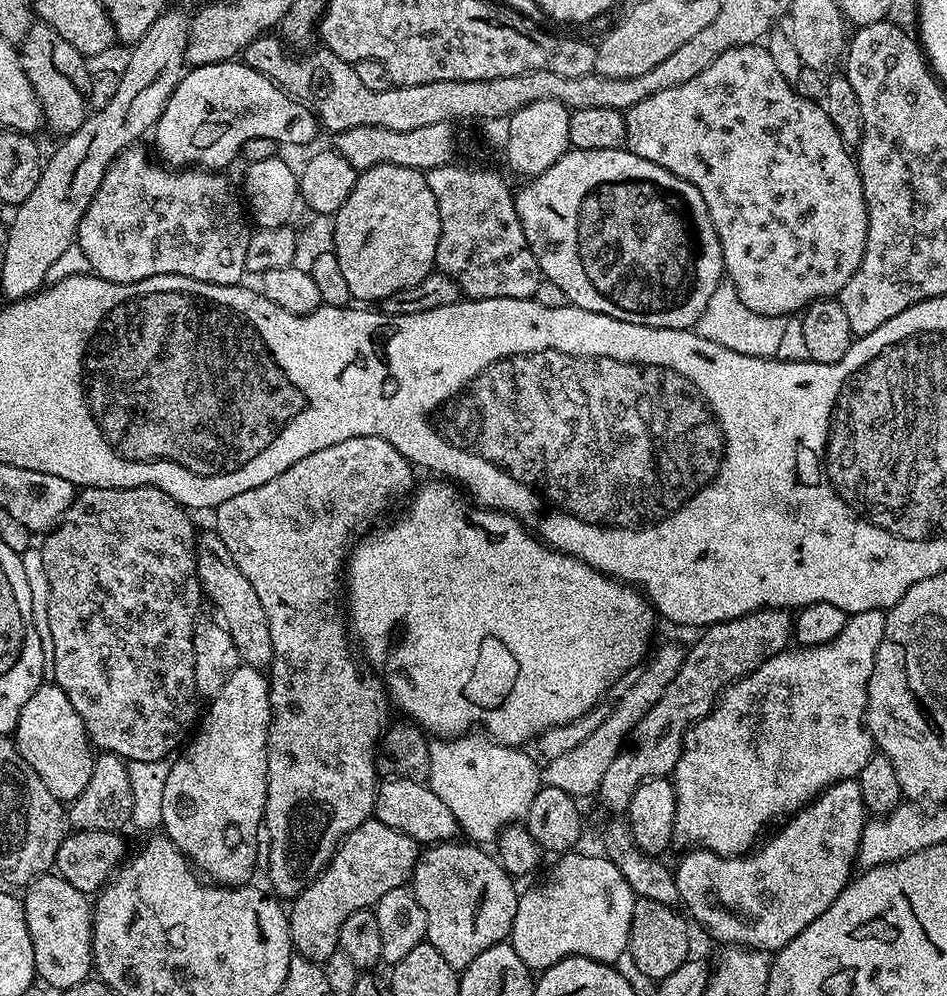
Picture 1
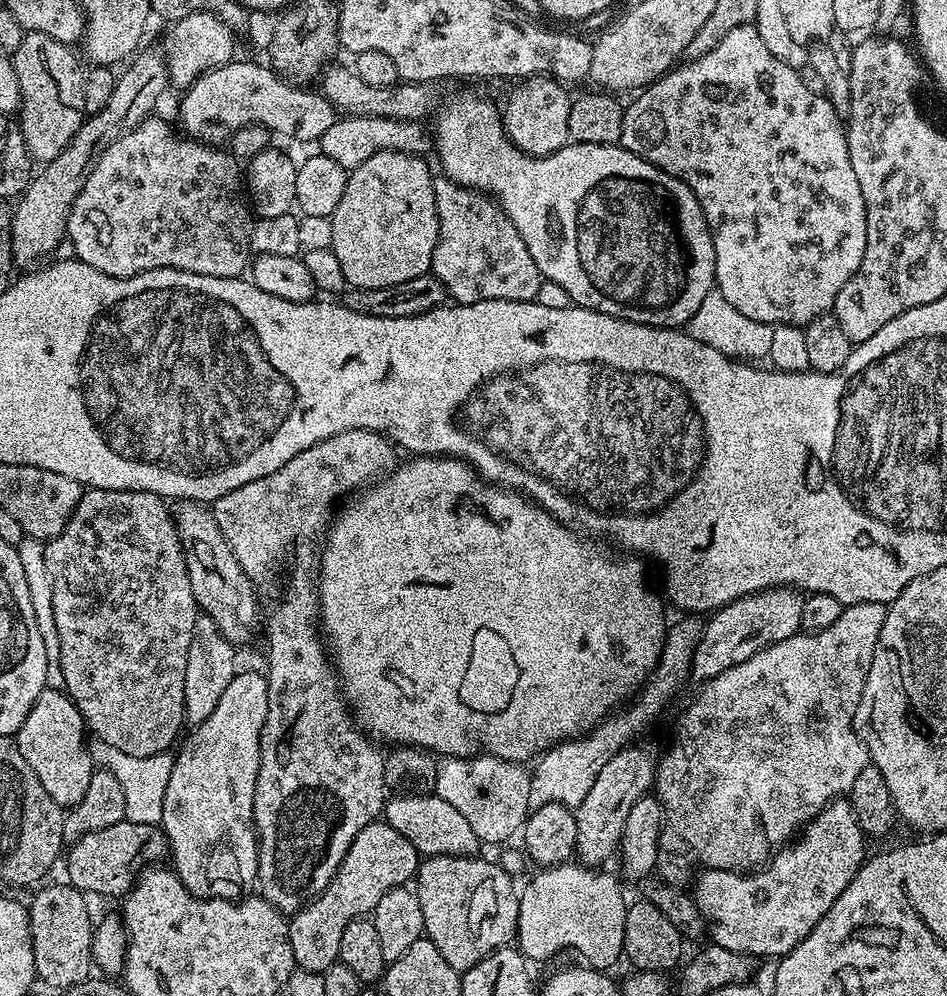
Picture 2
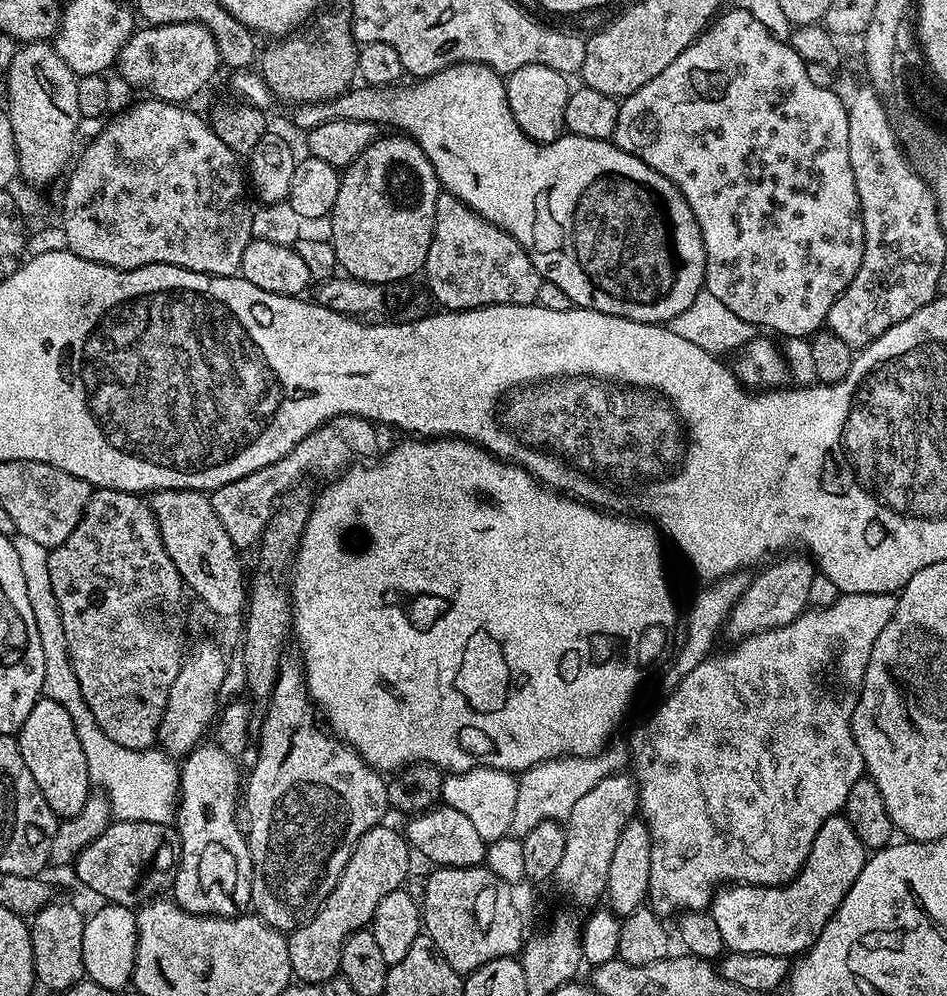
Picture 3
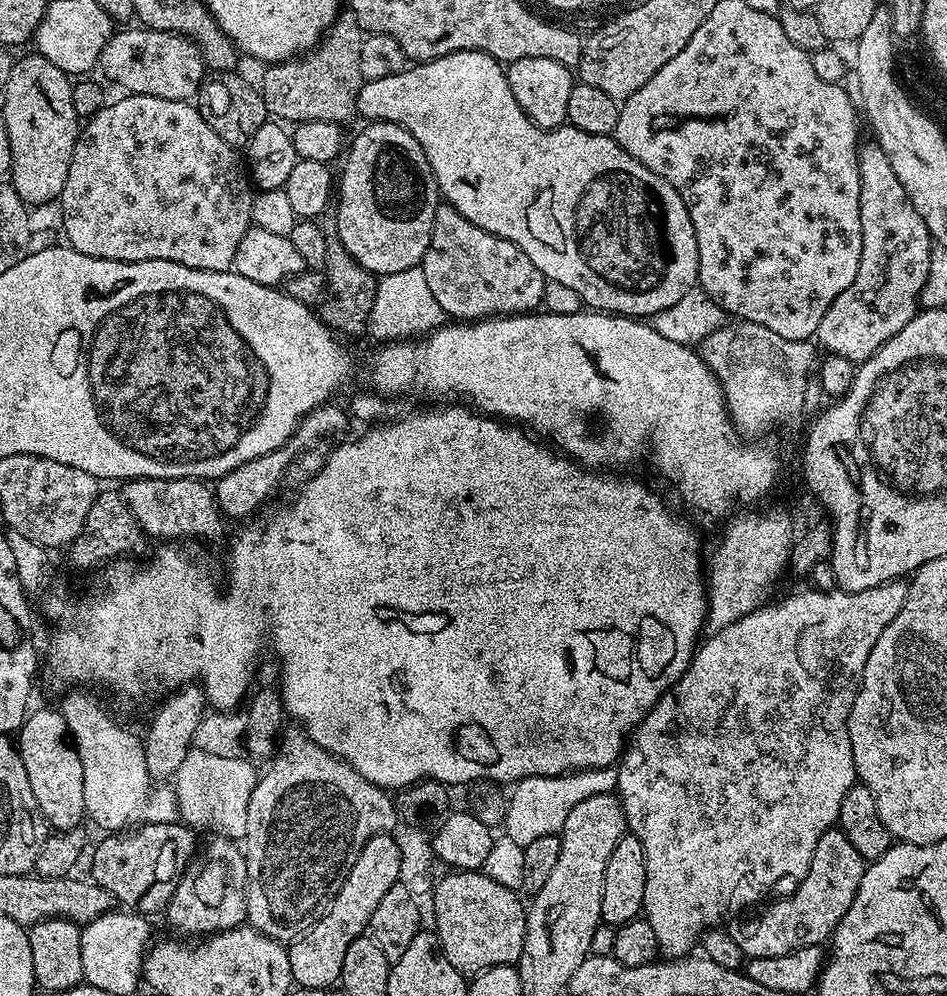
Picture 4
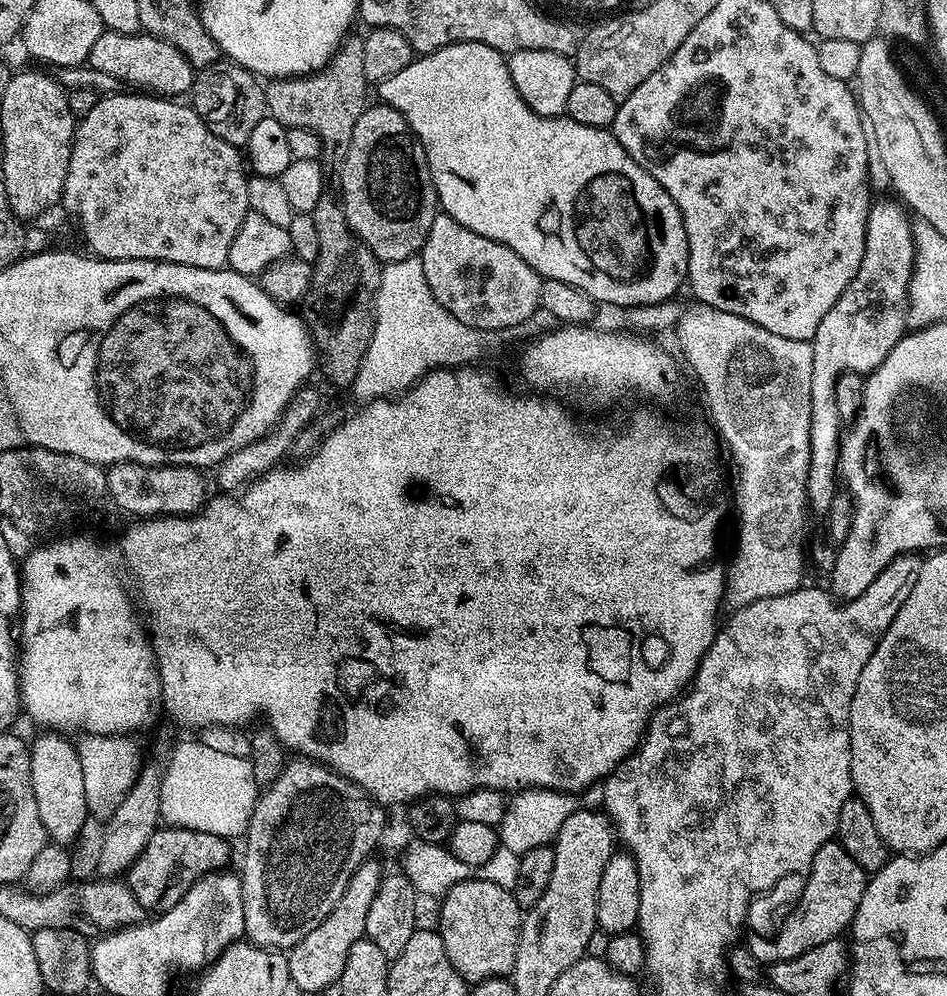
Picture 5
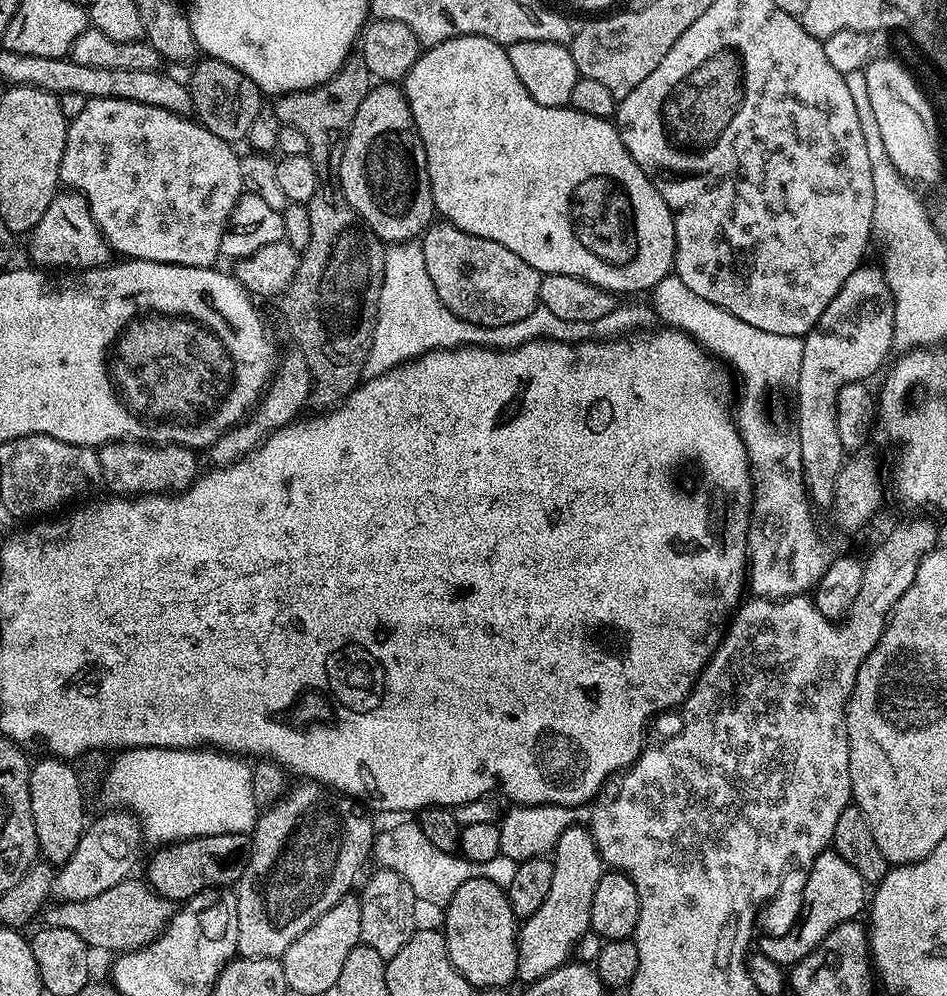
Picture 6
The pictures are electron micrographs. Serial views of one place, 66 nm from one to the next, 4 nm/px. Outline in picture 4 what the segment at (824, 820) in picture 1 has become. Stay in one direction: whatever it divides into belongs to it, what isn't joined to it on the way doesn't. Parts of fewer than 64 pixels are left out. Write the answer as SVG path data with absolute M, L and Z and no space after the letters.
M833 826L818 838L810 870L792 896L773 899L769 908L762 909L749 920L734 921L727 925L726 931L748 958L774 958L806 946L823 945L836 931L838 922L842 922L846 910L850 910L850 902L854 902L854 894L858 894L865 867L866 861L858 850L854 850L850 838L846 838L839 827Z

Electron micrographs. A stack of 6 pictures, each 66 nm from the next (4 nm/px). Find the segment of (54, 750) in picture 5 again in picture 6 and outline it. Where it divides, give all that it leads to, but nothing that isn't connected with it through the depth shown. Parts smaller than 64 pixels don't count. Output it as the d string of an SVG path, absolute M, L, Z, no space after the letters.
M40 758L31 765L28 773L30 786L30 810L34 814L34 830L38 852L45 861L63 866L74 854L78 842L84 836L84 788L73 765L59 758Z

